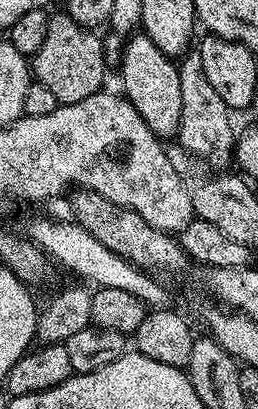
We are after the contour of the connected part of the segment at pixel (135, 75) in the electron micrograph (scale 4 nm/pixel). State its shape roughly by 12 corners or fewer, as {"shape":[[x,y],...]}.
{"shape":[[145,34],[126,41],[122,95],[160,138],[181,122],[179,65]]}

